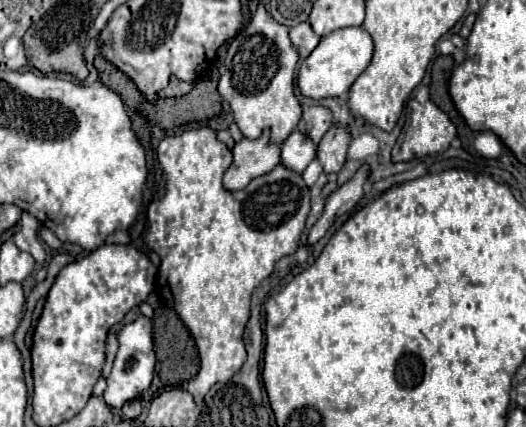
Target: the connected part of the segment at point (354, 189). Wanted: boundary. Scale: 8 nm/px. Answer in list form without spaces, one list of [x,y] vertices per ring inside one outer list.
[[[364,164],[348,183],[344,183],[340,189],[336,189],[336,191],[328,197],[326,209],[324,209],[322,217],[320,217],[320,219],[316,221],[316,225],[310,229],[310,235],[308,235],[310,247],[316,245],[316,241],[324,237],[324,233],[330,229],[330,225],[334,223],[334,219],[336,219],[338,215],[344,215],[346,211],[350,211],[363,197],[363,186],[368,179],[369,173],[369,166]]]

